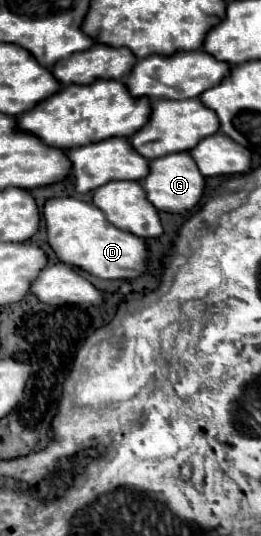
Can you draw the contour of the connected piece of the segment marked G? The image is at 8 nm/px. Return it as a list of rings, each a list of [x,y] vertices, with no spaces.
[[[176,152],[176,154],[162,156],[162,158],[154,158],[148,162],[148,168],[150,172],[146,178],[140,180],[140,186],[144,188],[148,202],[156,210],[186,212],[198,204],[202,190],[204,190],[204,178],[188,152]]]

